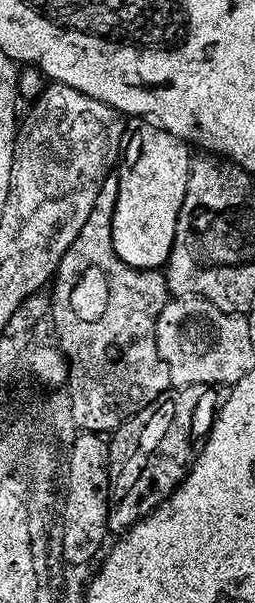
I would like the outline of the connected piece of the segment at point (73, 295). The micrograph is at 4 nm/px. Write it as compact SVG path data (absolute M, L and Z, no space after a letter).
M105 185L78 237L66 249L51 280L51 322L68 364L66 390L72 398L72 421L81 432L112 433L132 414L163 396L173 386L170 369L158 353L156 322L168 303L168 282L156 269L131 267L114 253L112 214L116 208L115 186Z

